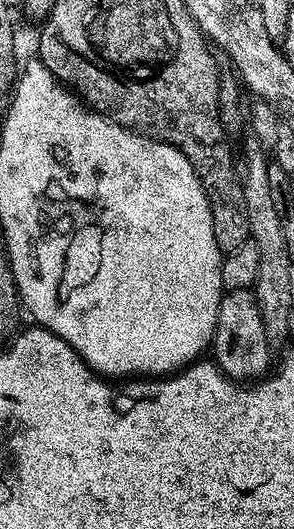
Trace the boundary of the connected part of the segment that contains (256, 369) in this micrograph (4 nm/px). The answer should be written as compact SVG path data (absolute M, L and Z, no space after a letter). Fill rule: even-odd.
M236 289L223 294L214 330L213 351L213 362L217 363L219 369L231 377L262 377L271 370L272 348L264 333L264 317L260 313L258 299L254 296L253 290Z

